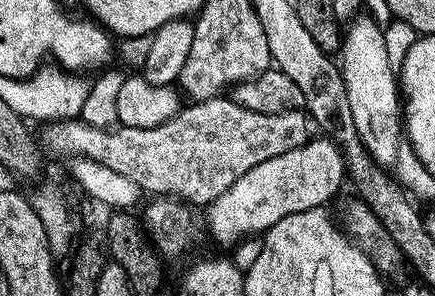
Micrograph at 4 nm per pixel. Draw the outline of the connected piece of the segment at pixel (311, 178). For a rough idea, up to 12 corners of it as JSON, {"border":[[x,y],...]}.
{"border":[[327,136],[258,165],[206,207],[234,248],[324,209],[347,181]]}

